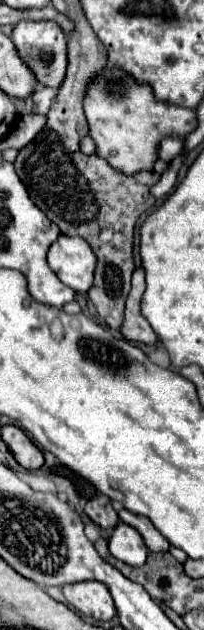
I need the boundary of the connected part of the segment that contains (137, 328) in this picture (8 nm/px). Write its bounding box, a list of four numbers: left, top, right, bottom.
[121,269,157,345]

